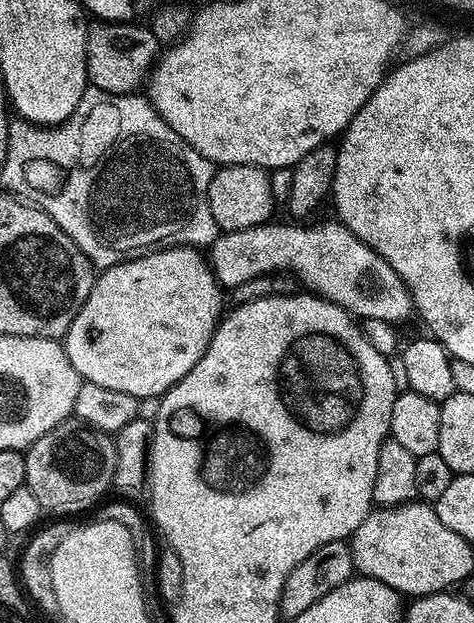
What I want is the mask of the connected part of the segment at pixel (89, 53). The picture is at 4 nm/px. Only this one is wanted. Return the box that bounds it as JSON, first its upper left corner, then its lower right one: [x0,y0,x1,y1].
[86,24,162,94]

